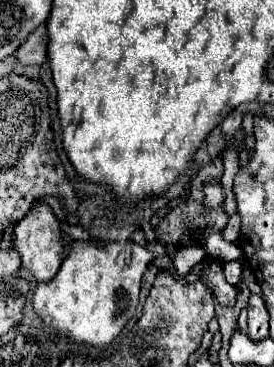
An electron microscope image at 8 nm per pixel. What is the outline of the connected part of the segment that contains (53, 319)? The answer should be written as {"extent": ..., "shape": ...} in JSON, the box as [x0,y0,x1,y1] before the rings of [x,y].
{"extent":[33,239,207,349],"shape":[[[95,239],[75,241],[59,273],[51,281],[37,285],[33,295],[35,311],[47,325],[53,325],[63,339],[105,349],[121,333],[127,321],[133,319],[139,303],[141,277],[155,257],[169,257],[179,275],[187,277],[195,265],[205,261],[207,253],[201,247],[183,247],[169,253],[159,243],[147,241],[145,245],[137,245],[131,239],[107,241],[103,247],[99,247]]]}

